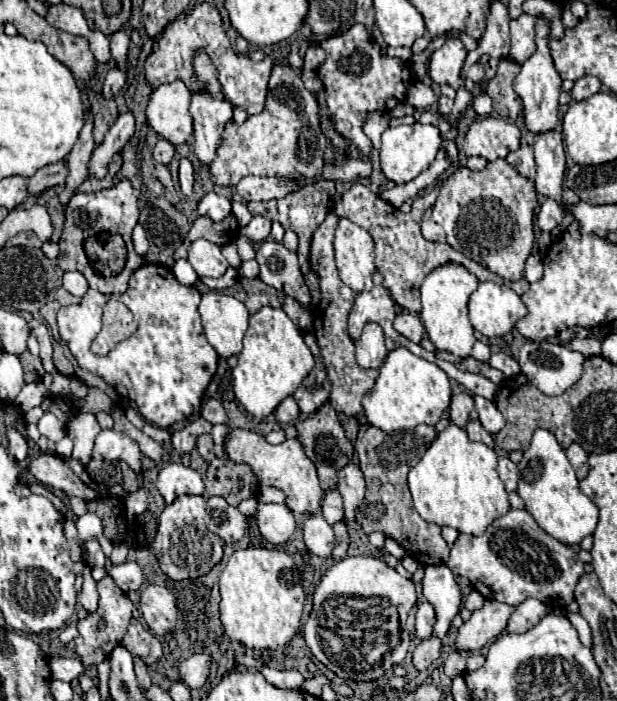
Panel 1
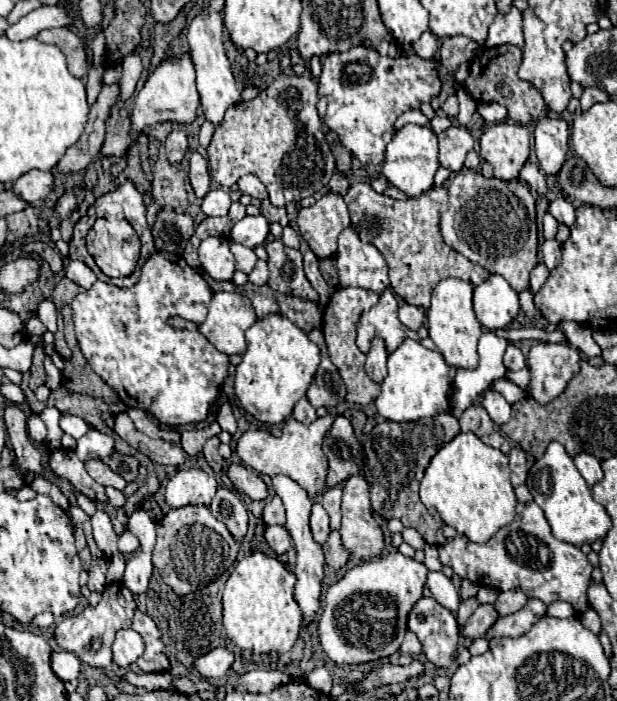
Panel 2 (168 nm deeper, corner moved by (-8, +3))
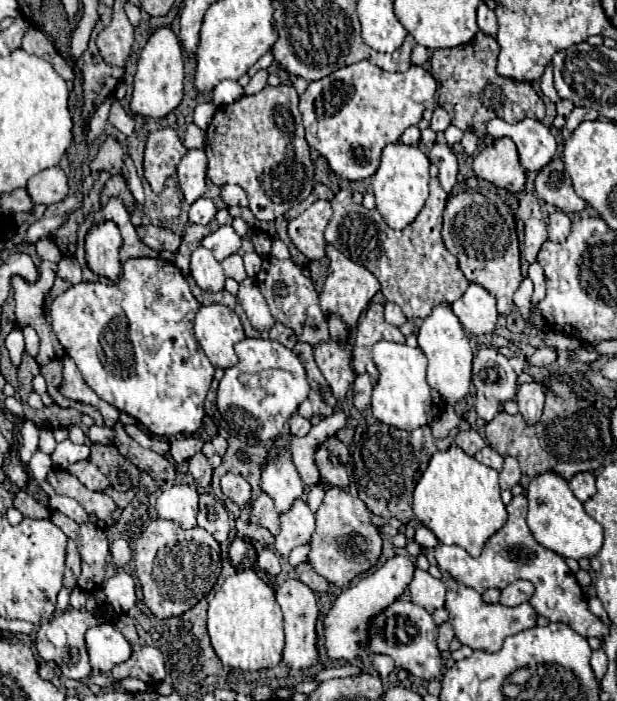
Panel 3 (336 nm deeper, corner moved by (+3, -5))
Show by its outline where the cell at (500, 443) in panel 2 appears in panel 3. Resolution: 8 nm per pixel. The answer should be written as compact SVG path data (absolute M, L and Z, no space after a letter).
M489 445L483 447L481 451L477 451L475 453L475 459L479 463L483 463L483 465L489 465L489 467L497 469L497 471L501 471L501 467L503 467L503 457L493 447L489 447Z

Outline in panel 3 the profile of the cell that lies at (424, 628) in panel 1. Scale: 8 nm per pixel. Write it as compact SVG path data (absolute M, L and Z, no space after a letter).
M397 599L391 607L383 611L379 617L381 625L375 623L373 619L373 643L369 643L369 653L385 653L395 659L395 665L409 671L411 675L419 679L435 679L441 675L443 669L443 659L441 651L437 647L437 631L439 627L435 625L433 617L419 605L407 601L407 599Z

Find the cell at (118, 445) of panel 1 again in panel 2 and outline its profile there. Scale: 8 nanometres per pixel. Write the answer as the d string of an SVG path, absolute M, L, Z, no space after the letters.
M90 429L88 435L84 435L84 437L78 439L76 455L82 461L88 461L88 459L104 459L110 453L114 453L114 439L108 437L106 433L102 433L102 431Z

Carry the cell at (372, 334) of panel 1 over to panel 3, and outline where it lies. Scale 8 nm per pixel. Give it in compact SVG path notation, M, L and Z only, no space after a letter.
M369 373L357 375L357 379L355 379L355 383L353 383L353 393L355 393L353 401L355 401L355 407L357 407L359 411L363 411L363 409L369 407L371 391L373 391L373 379L371 379L371 375L369 375Z

